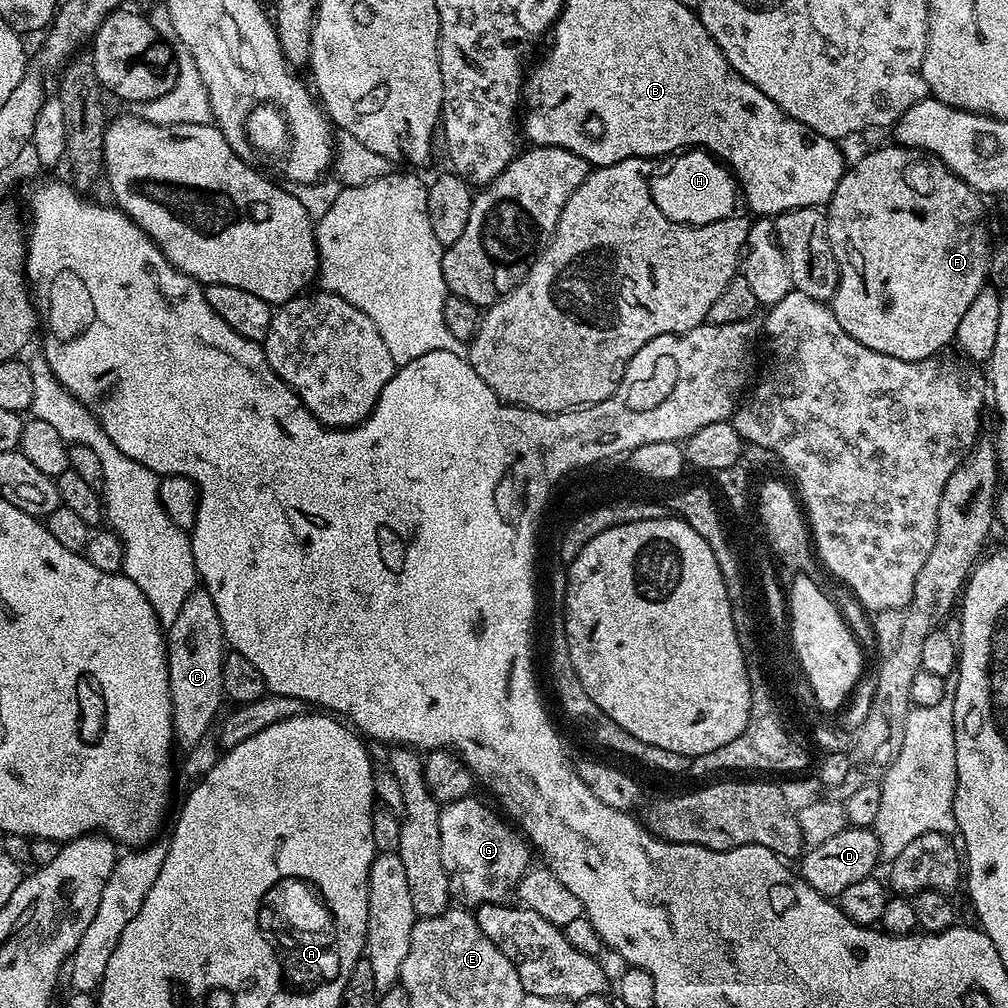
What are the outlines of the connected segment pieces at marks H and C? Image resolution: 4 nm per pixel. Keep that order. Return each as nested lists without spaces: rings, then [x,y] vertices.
[[[691,149],[678,157],[660,176],[653,177],[652,197],[655,204],[668,218],[677,221],[679,224],[706,225],[710,222],[720,221],[735,213],[736,200],[738,204],[738,184],[731,171],[711,153],[704,149]]]
[[[203,590],[189,593],[178,610],[178,618],[166,628],[168,650],[168,697],[172,703],[172,735],[175,743],[187,750],[196,745],[221,715],[220,703],[226,697],[222,686],[222,666],[226,641],[218,610],[210,594]]]

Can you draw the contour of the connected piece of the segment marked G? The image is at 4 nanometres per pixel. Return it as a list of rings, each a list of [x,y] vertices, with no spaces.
[[[472,794],[463,796],[440,809],[438,834],[442,834],[442,866],[446,866],[453,901],[464,906],[502,904],[509,899],[508,895],[513,895],[516,885],[530,867],[530,844],[507,819],[499,820],[482,801],[475,800],[474,797]]]

